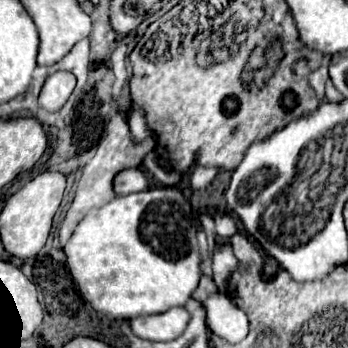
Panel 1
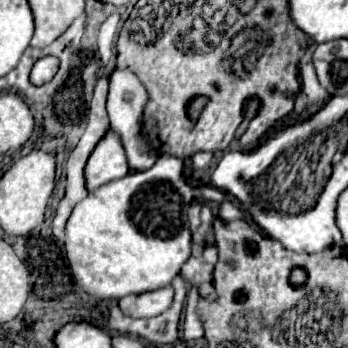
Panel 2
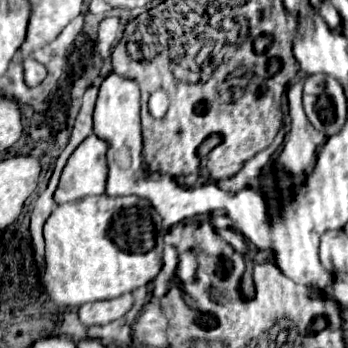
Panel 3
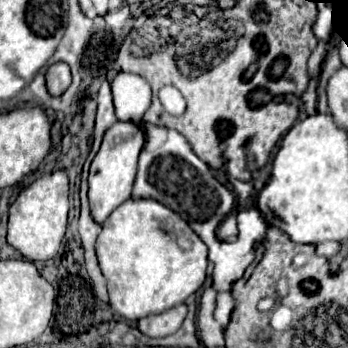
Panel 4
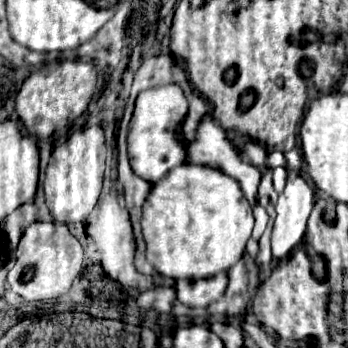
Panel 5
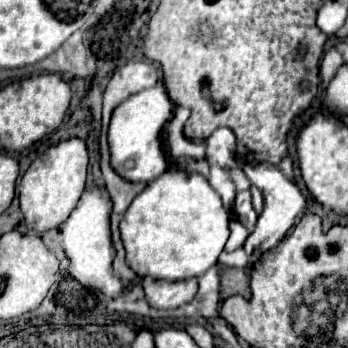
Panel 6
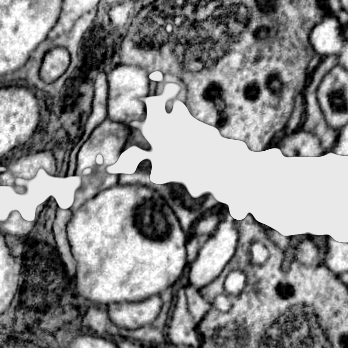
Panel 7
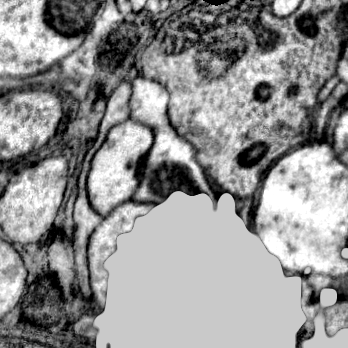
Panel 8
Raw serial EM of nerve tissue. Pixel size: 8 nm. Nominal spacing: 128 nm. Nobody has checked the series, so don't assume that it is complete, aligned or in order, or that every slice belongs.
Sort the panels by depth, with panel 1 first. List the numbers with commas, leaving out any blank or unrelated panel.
1, 2, 3, 7, 4, 8, 5, 6

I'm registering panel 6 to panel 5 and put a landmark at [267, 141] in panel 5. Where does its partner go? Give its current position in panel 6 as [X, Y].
[236, 149]

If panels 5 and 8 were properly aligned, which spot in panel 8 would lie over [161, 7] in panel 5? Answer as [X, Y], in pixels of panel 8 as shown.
[145, 41]

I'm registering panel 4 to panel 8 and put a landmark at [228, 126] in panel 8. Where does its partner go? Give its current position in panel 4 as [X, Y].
[220, 116]

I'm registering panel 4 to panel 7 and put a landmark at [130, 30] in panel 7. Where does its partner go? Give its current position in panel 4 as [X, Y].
[120, 43]

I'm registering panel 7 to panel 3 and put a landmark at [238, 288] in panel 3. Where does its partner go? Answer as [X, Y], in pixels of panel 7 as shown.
[252, 277]

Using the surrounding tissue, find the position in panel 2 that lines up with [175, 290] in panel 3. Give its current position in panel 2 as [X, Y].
[212, 272]

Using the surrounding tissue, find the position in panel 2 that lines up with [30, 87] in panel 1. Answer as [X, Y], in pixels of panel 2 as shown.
[11, 72]

